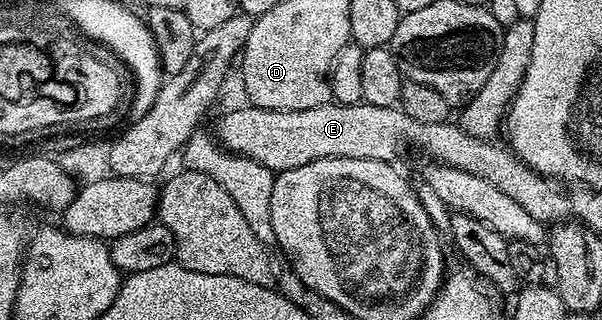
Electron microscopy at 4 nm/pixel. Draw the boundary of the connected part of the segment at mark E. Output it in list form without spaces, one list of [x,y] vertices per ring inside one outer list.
[[[332,99],[321,107],[309,107],[301,111],[273,111],[272,109],[231,109],[219,121],[219,126],[213,129],[218,144],[242,157],[253,159],[274,173],[284,173],[293,167],[305,167],[305,163],[313,163],[313,159],[373,159],[374,161],[398,162],[406,145],[420,149],[432,162],[457,167],[461,171],[469,171],[473,175],[481,175],[493,183],[493,187],[501,187],[504,195],[509,195],[533,215],[533,219],[544,223],[559,223],[572,216],[571,199],[565,192],[562,193],[560,184],[531,169],[516,157],[510,148],[503,149],[499,143],[481,141],[466,133],[458,124],[446,121],[445,123],[417,123],[409,119],[403,110],[396,107],[373,107],[366,103],[357,105],[341,105]]]

